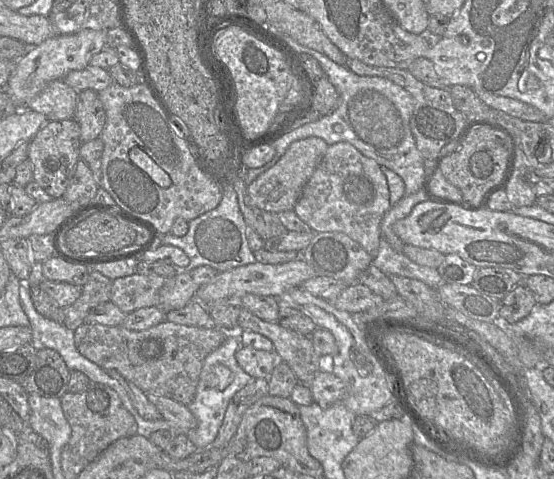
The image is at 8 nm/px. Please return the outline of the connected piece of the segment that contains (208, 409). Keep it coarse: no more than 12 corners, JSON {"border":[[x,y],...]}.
{"border":[[230,333],[204,360],[187,405],[197,426],[185,433],[211,447],[231,399],[254,380],[239,366]]}

